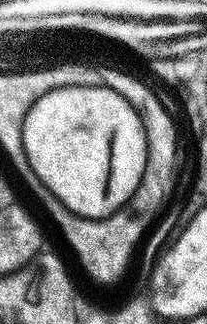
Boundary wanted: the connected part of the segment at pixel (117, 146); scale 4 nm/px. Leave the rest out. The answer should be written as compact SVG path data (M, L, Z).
M73 85L40 96L26 113L22 143L36 176L73 214L106 218L131 198L144 176L146 137L125 93Z

